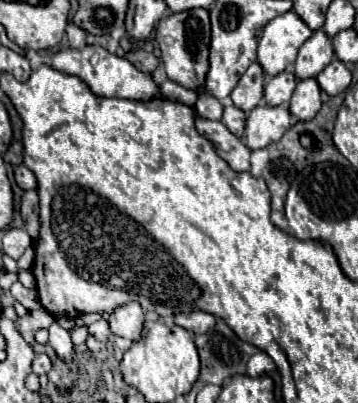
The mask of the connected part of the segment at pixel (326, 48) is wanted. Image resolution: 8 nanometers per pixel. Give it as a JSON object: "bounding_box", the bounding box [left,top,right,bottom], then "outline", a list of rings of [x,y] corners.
{"bounding_box":[294,29,334,79],"outline":[[[316,29],[312,37],[300,47],[298,59],[294,63],[294,73],[298,79],[316,77],[334,59],[332,39],[324,29]]]}

